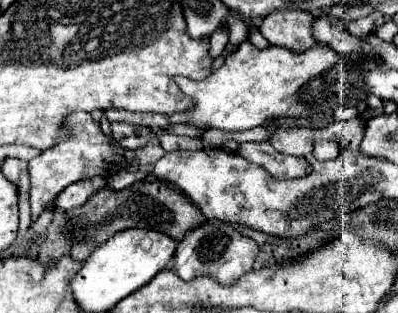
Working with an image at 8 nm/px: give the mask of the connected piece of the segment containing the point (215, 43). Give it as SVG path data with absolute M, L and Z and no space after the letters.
M227 29L215 31L215 35L211 35L211 39L209 39L209 55L213 59L217 59L223 53L225 45L227 45Z

